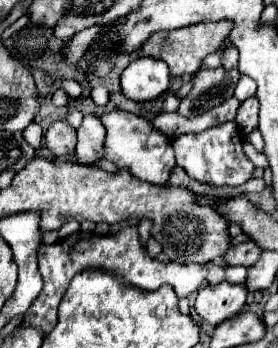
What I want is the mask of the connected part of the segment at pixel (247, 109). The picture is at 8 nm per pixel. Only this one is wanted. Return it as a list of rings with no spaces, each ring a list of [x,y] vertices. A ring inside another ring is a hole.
[[[257,98],[253,100],[245,100],[237,112],[237,124],[243,136],[247,136],[249,132],[253,132],[257,128],[257,112],[259,112],[259,104]]]

